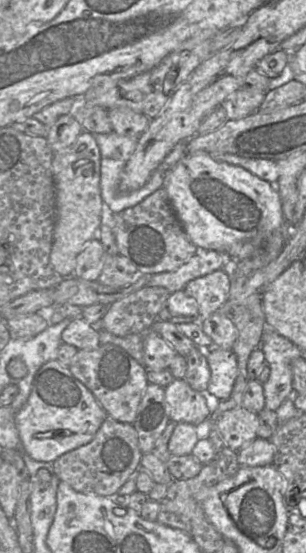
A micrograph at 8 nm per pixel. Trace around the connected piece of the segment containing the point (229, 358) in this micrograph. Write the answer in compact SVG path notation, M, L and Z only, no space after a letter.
M213 349L207 356L211 378L207 392L216 396L220 401L230 397L237 376L237 357L232 350Z

